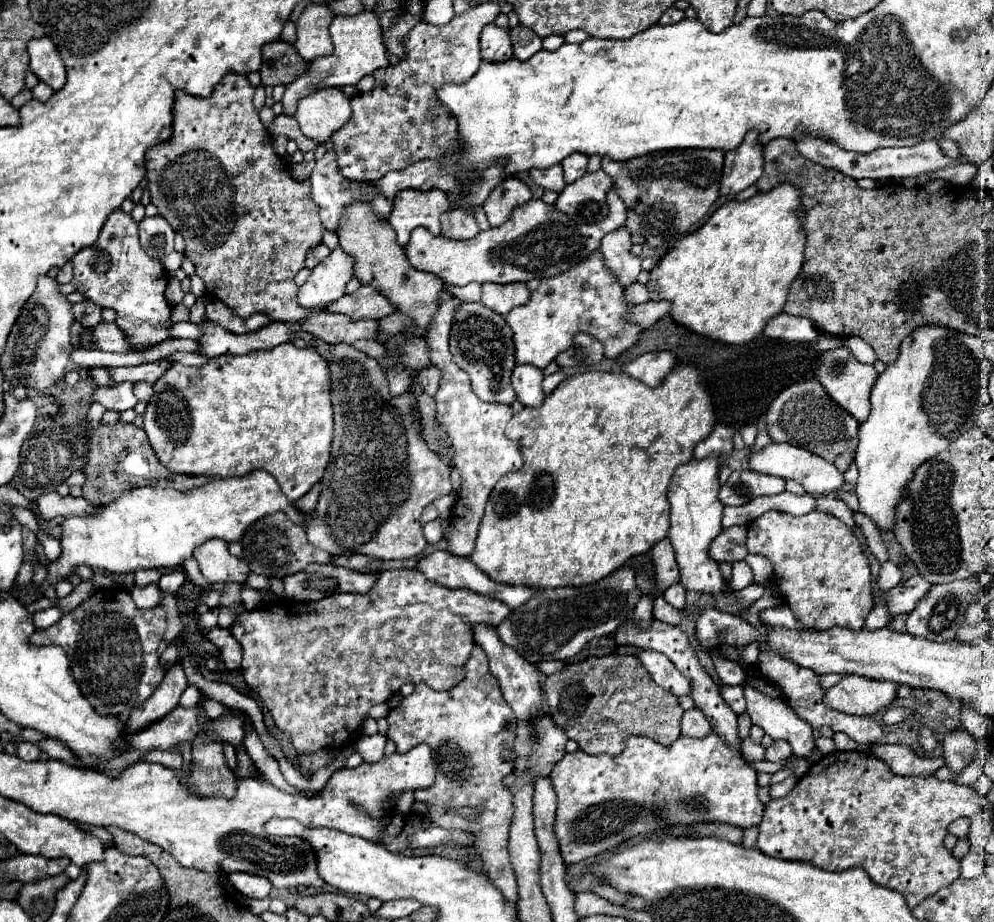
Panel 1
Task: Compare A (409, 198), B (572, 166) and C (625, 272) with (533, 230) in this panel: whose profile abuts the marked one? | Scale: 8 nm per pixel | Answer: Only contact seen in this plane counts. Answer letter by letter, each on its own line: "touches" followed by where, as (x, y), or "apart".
A: touches (423, 227)
B: apart
C: touches (608, 233)

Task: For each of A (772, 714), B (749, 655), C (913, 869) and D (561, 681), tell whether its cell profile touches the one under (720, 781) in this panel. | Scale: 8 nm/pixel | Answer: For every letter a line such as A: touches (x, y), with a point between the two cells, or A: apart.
A: apart
B: apart
C: touches (762, 815)
D: touches (624, 745)

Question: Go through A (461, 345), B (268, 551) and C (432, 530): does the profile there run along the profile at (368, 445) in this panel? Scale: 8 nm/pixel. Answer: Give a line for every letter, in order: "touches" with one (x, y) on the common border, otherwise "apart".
A: apart
B: touches (314, 545)
C: touches (425, 536)

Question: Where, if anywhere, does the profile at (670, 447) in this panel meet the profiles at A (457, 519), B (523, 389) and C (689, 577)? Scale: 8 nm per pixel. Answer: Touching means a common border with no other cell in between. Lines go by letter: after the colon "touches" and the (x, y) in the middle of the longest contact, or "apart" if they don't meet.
A: touches (499, 479)
B: touches (537, 406)
C: touches (667, 496)

